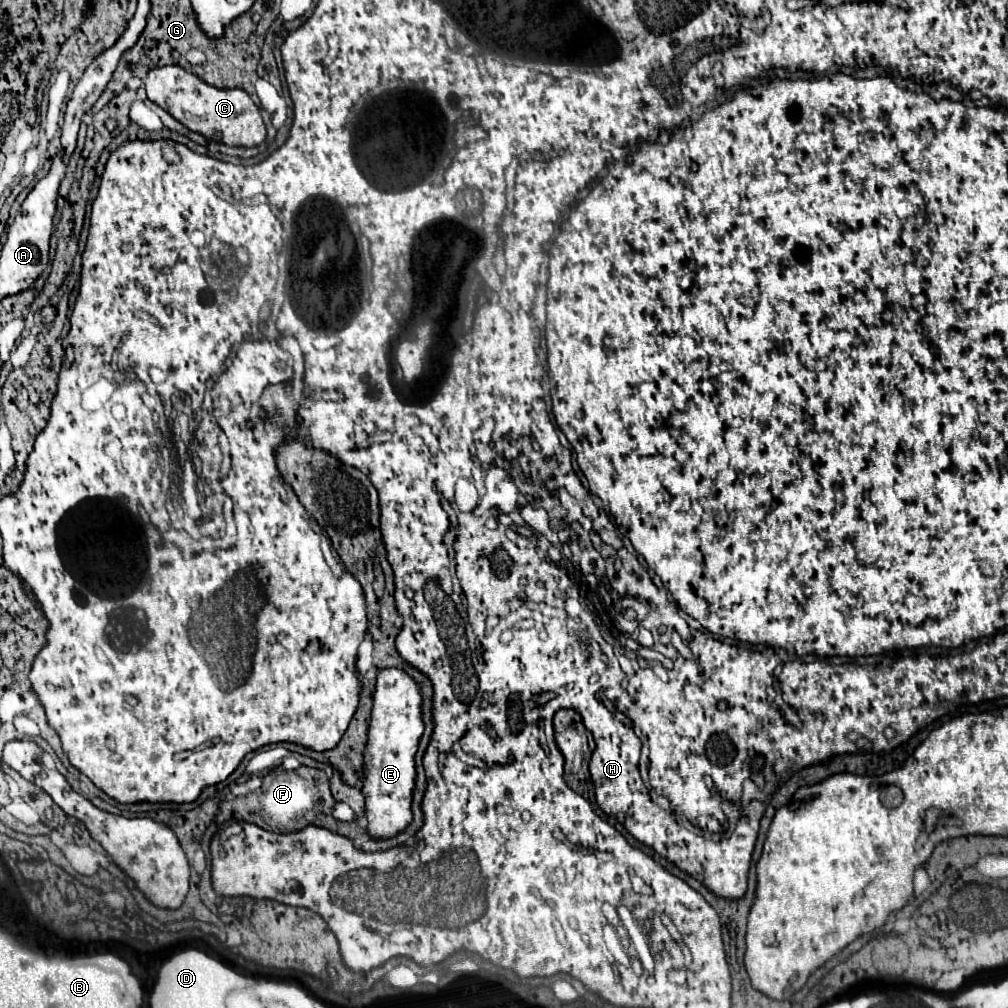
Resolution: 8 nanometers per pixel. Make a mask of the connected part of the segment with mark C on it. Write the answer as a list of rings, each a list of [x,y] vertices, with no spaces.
[[[177,64],[149,70],[143,84],[149,100],[167,110],[183,126],[209,140],[223,142],[227,146],[259,146],[267,136],[259,108],[241,88],[215,88]]]

